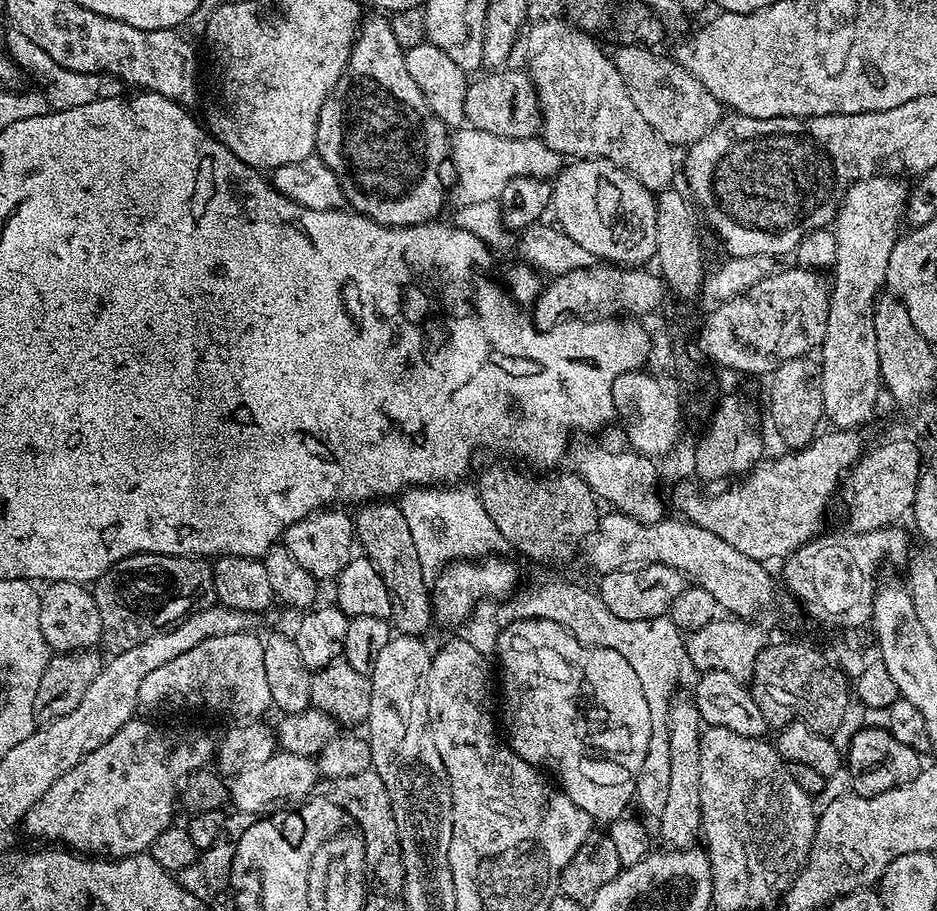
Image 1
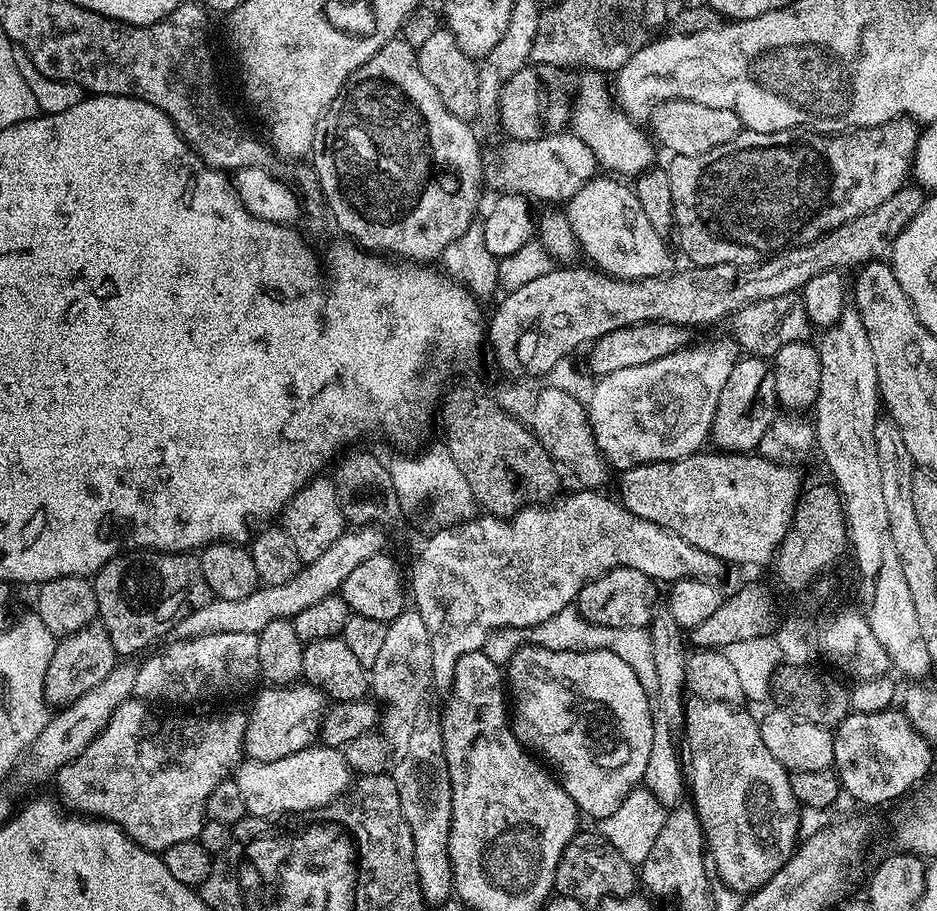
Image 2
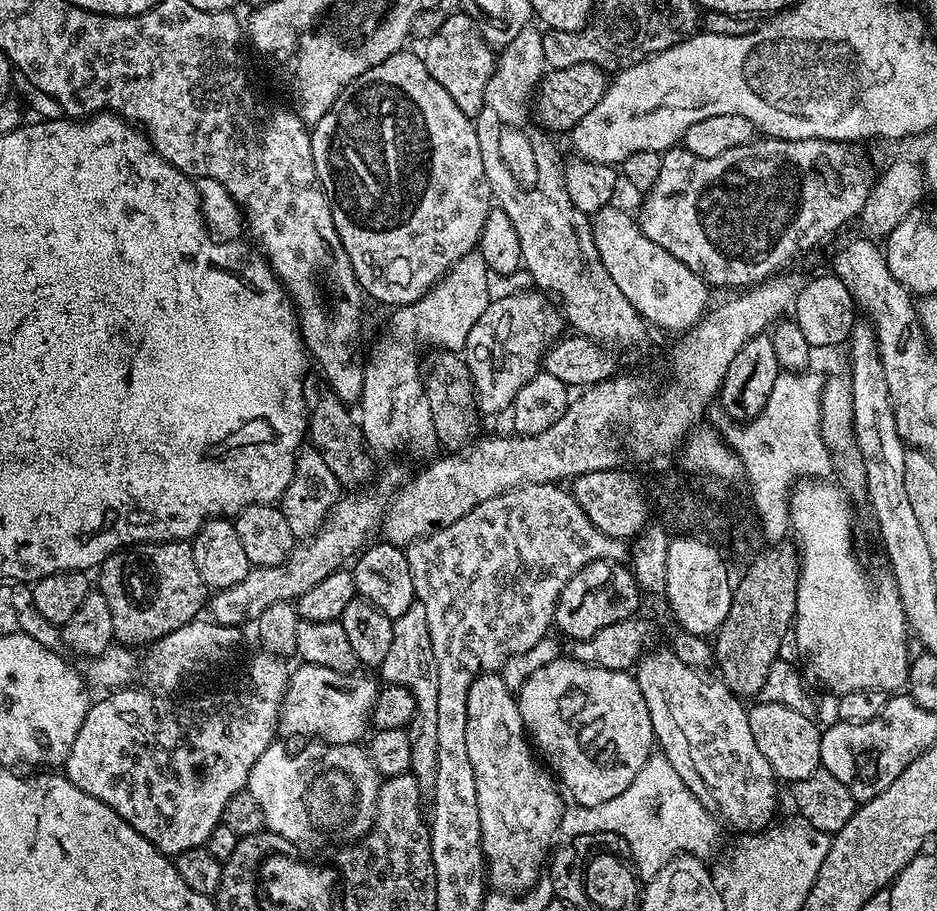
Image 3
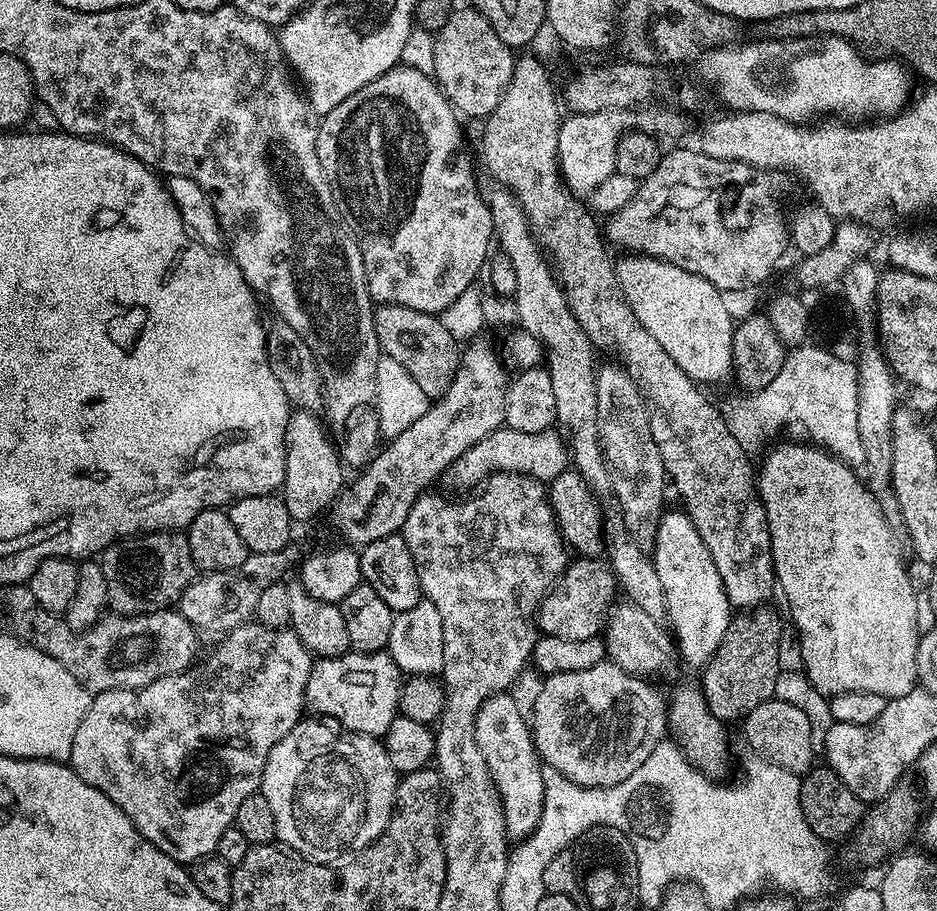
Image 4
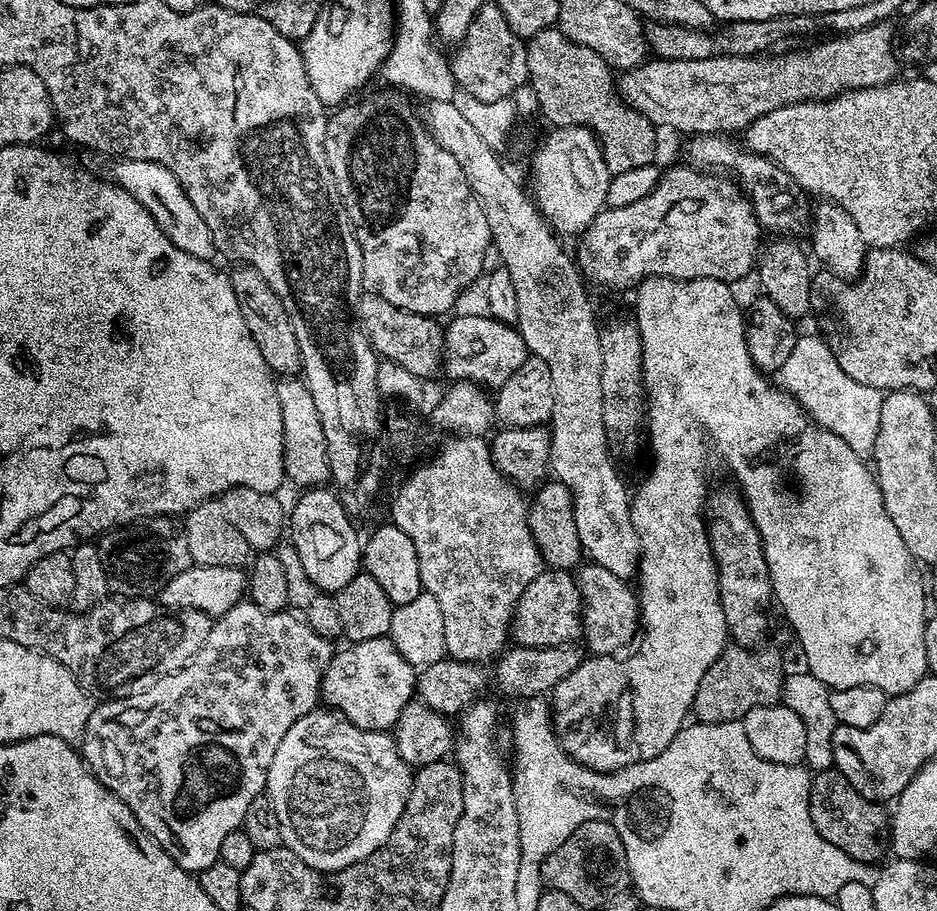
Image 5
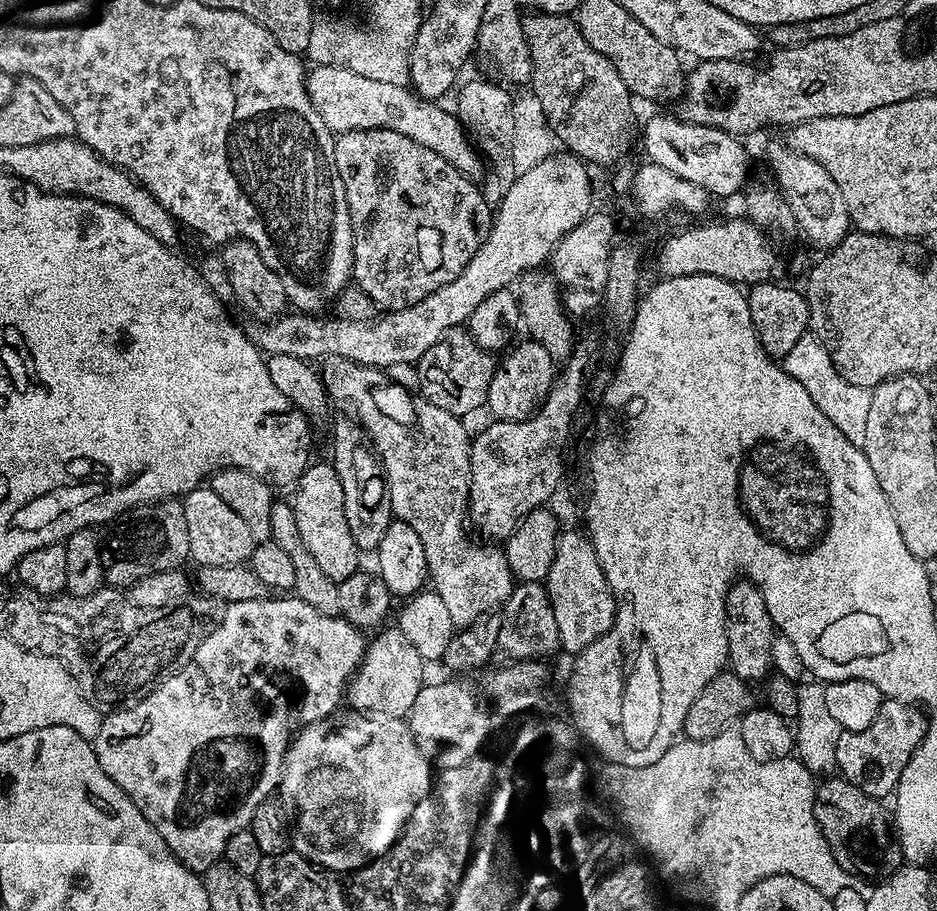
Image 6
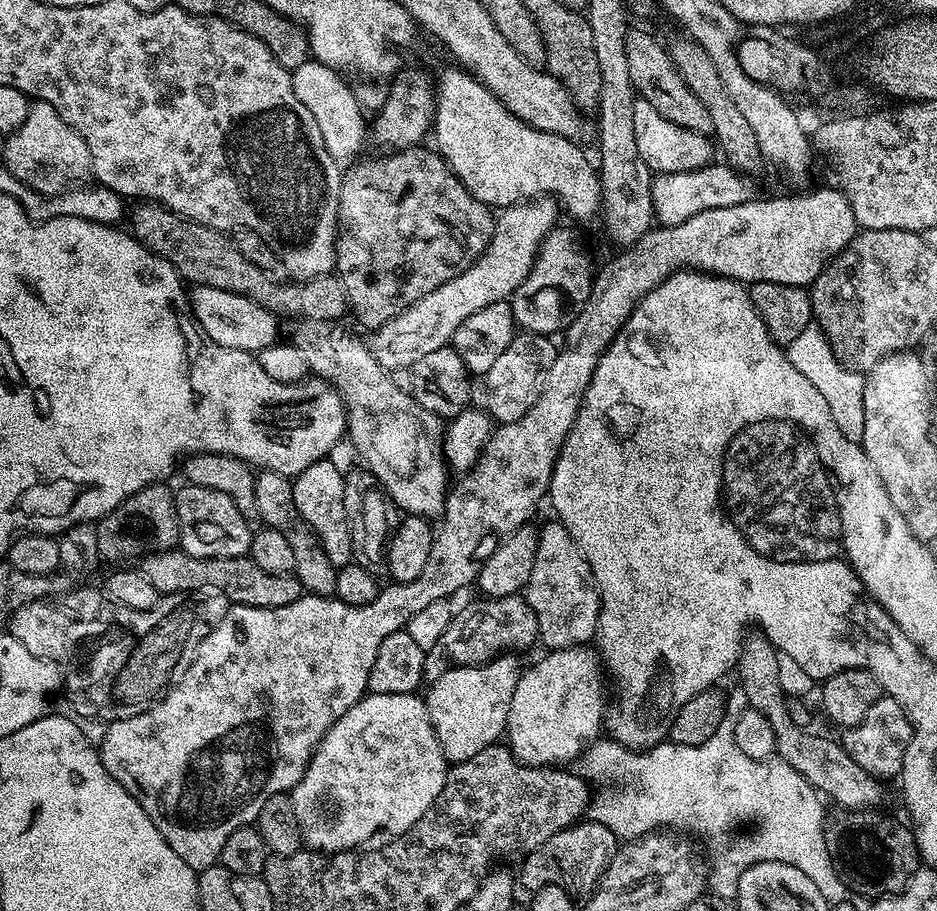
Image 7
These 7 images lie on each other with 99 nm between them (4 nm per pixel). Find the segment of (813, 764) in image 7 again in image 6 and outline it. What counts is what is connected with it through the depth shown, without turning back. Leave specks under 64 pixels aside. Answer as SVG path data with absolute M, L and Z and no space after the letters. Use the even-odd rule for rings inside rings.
M737 579L729 587L728 594L724 598L724 615L730 671L738 678L749 682L767 681L773 671L772 643L778 635L778 629L770 618L766 598L762 598L760 589L751 580Z

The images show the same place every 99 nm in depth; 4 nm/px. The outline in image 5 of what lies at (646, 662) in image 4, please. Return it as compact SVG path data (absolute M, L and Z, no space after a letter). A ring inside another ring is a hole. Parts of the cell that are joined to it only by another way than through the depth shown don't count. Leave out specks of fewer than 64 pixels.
M591 562L581 563L575 577L576 584L580 587L582 640L584 644L588 643L587 651L597 656L612 656L619 648L626 647L635 636L637 639L642 621L640 602L633 585L618 578L618 574L610 574L606 566L598 566Z

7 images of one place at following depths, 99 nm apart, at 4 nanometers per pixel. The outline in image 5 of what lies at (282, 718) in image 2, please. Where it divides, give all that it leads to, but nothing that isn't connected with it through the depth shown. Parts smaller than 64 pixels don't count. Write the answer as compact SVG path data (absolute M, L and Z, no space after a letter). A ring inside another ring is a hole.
M388 636L370 638L370 642L349 643L333 655L324 677L320 695L329 709L346 717L362 730L383 732L395 729L398 714L413 703L416 695L417 669L412 667L392 644Z

